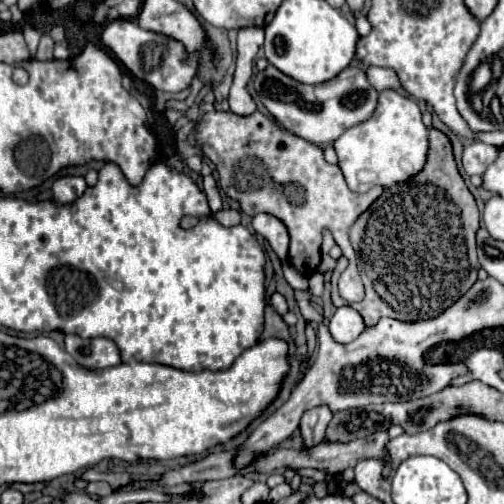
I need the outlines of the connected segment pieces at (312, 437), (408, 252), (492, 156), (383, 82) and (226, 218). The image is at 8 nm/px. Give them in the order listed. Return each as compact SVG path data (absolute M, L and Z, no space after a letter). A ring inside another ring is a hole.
M317 406L303 414L299 432L301 432L305 448L313 448L325 440L325 428L329 426L331 418L333 418L333 414L327 406Z
M429 130L429 158L425 168L385 192L363 212L357 222L351 226L349 236L353 246L359 250L359 270L365 284L365 298L351 304L365 320L367 326L377 324L381 316L389 316L405 322L431 320L453 306L477 280L477 252L475 252L475 232L479 228L479 208L469 192L463 176L459 174L453 146L449 138L437 130Z
M473 142L465 146L463 152L463 168L469 176L485 172L485 168L489 168L489 164L493 164L493 160L497 160L497 152L499 148L493 144L485 144L485 142Z
M367 68L367 78L373 84L373 88L381 90L401 90L401 80L397 76L397 72L393 72L391 68Z
M219 210L219 212L213 212L211 216L213 216L219 224L223 224L223 226L235 226L235 224L239 224L239 220L241 220L241 216L239 216L237 210Z

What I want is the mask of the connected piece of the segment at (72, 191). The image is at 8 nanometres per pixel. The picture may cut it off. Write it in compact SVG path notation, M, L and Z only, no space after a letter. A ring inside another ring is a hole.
M67 176L67 178L59 178L53 184L53 200L59 204L71 204L73 200L77 200L77 196L81 196L85 192L87 184L81 176Z

